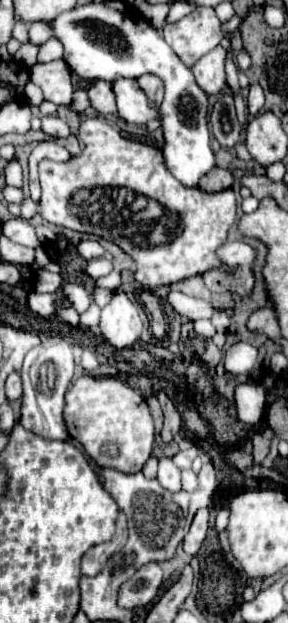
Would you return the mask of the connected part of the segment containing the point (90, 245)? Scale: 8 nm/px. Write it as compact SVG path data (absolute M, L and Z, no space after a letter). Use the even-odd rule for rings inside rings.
M92 239L80 241L76 249L78 249L78 255L86 257L86 261L90 261L90 259L96 259L96 257L102 257L102 255L104 255L104 249L102 249L96 241L92 241Z

